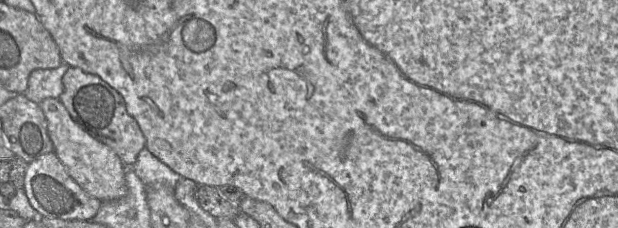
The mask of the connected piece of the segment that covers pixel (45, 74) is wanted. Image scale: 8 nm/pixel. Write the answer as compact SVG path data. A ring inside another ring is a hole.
M62 63L54 69L37 69L30 73L28 87L24 93L29 100L41 103L48 98L59 99L63 93L63 75L70 66Z

